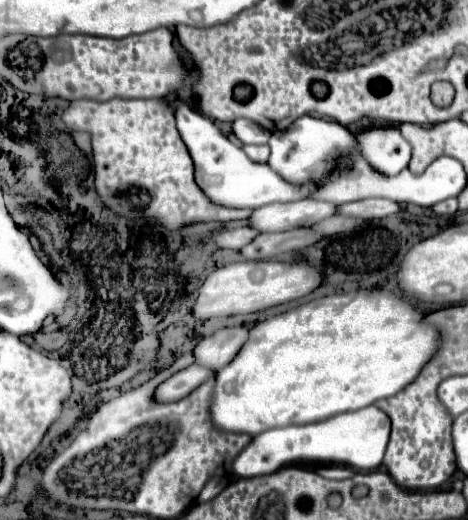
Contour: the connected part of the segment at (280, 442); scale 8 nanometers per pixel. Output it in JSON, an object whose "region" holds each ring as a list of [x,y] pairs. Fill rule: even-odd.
{"region":[[[366,406],[362,410],[338,414],[334,418],[306,424],[306,426],[282,426],[258,434],[248,448],[234,460],[234,476],[254,478],[272,474],[278,468],[294,462],[324,462],[344,464],[358,470],[374,470],[382,464],[384,450],[390,438],[390,418],[378,406]]]}

